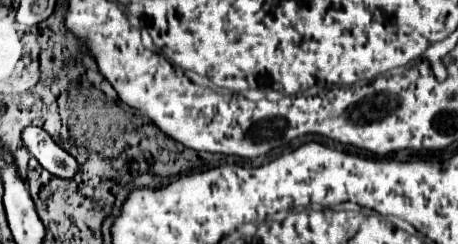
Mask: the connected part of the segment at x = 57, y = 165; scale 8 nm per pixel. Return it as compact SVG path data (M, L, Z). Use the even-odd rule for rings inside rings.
M26 127L22 133L26 149L38 159L38 163L60 179L72 179L78 173L78 161L66 153L52 137L40 127Z

